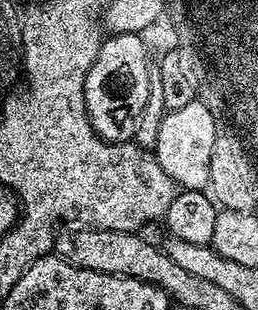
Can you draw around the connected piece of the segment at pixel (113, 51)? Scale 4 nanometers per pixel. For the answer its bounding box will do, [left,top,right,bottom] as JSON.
[84,32,150,144]

